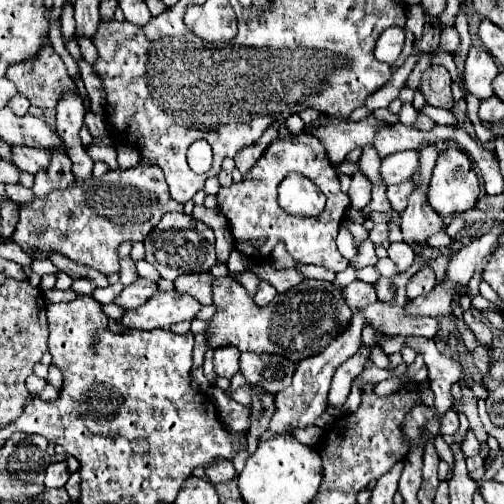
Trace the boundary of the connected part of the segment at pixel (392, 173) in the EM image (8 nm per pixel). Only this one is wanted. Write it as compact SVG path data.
M403 150L395 152L381 160L381 180L385 186L399 184L411 178L419 170L419 152L417 150Z

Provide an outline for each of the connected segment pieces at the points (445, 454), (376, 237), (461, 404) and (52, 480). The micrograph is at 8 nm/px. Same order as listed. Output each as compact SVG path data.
M437 435L435 437L435 448L439 457L449 464L450 469L452 471L454 464L454 456L450 449L450 446L445 443L445 441L442 439L440 435Z
M375 224L375 228L369 232L369 240L375 244L375 246L381 246L387 238L387 224Z
M463 388L463 398L459 402L453 402L453 408L455 412L463 412L467 414L467 420L471 424L471 430L475 432L477 440L479 442L485 442L487 440L487 432L479 420L479 414L477 414L477 398L473 396L473 392L469 388Z
M53 462L53 464L49 464L47 474L45 474L45 486L47 486L47 488L65 486L67 480L69 480L67 462Z

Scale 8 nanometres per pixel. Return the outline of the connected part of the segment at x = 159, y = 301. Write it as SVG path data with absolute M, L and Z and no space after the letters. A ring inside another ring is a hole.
M177 290L157 292L155 298L149 298L143 306L125 312L121 322L135 330L169 330L171 324L191 322L199 310L199 302L189 294L179 294Z

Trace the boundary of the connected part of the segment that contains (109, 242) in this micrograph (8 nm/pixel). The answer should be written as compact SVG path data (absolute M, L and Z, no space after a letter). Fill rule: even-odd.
M143 162L131 170L109 170L101 178L91 178L85 184L73 182L65 192L51 192L45 198L33 200L29 206L19 208L19 224L13 234L13 240L23 246L27 254L31 248L37 248L45 256L49 250L59 250L67 258L91 266L103 274L119 272L117 260L117 246L125 240L139 240L143 242L147 234L159 224L163 214L167 212L183 212L183 204L175 202L169 196L167 182L163 178L163 170L159 166L143 166Z

